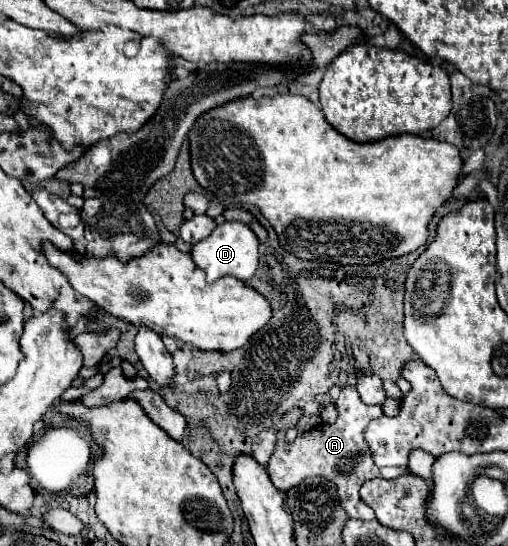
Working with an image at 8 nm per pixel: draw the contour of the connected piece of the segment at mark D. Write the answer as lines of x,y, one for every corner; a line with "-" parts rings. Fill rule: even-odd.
225,222
223,226
217,226
209,238
197,242
191,252
195,264
207,274
209,282
215,282
223,276
235,276
241,280
249,280
257,266
259,266
259,240
249,230
249,226
241,222

